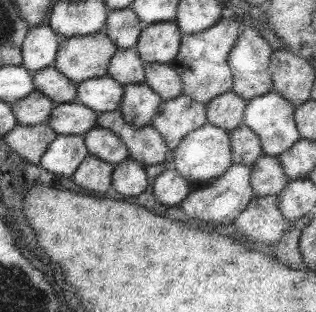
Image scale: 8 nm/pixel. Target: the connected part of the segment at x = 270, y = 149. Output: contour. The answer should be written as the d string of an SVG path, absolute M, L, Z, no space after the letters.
M274 91L246 101L242 124L258 137L264 156L278 156L299 141L293 106Z

